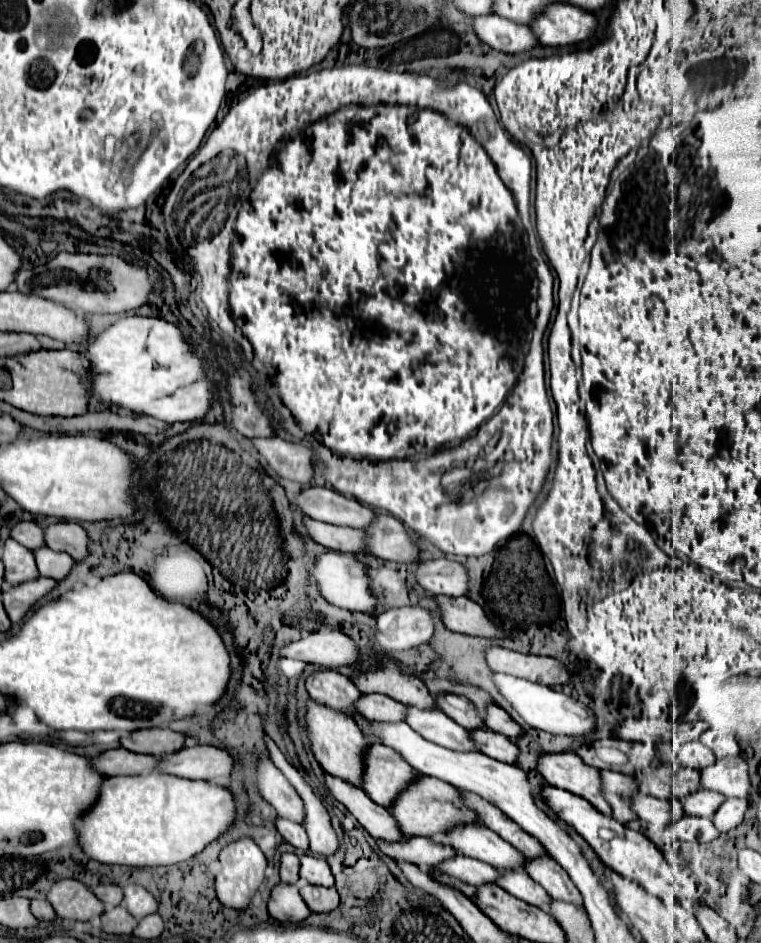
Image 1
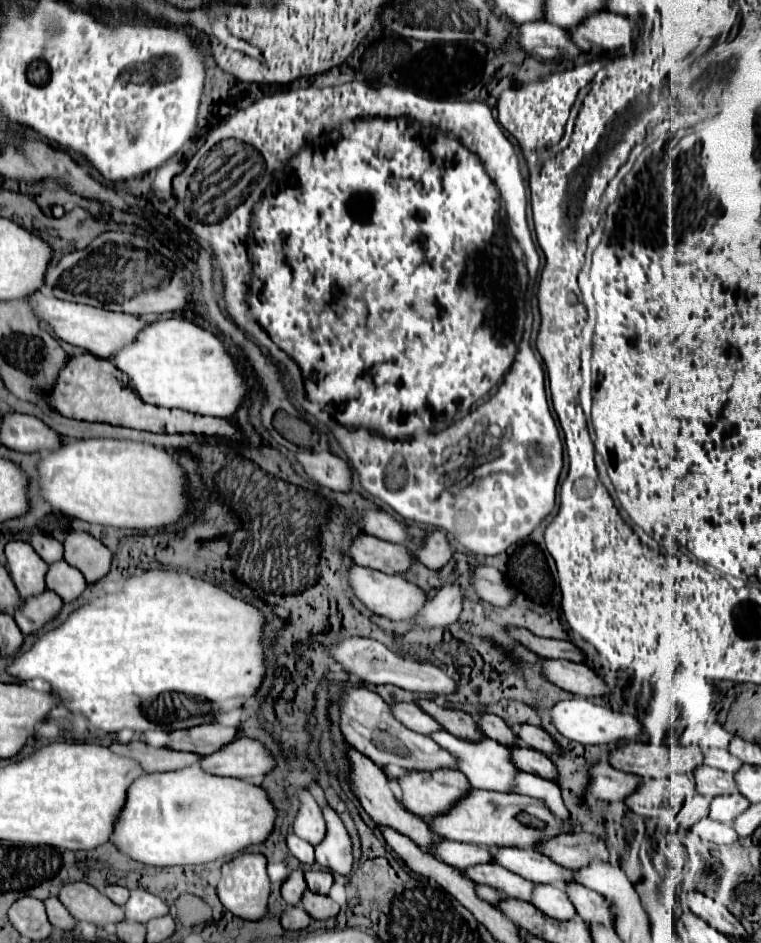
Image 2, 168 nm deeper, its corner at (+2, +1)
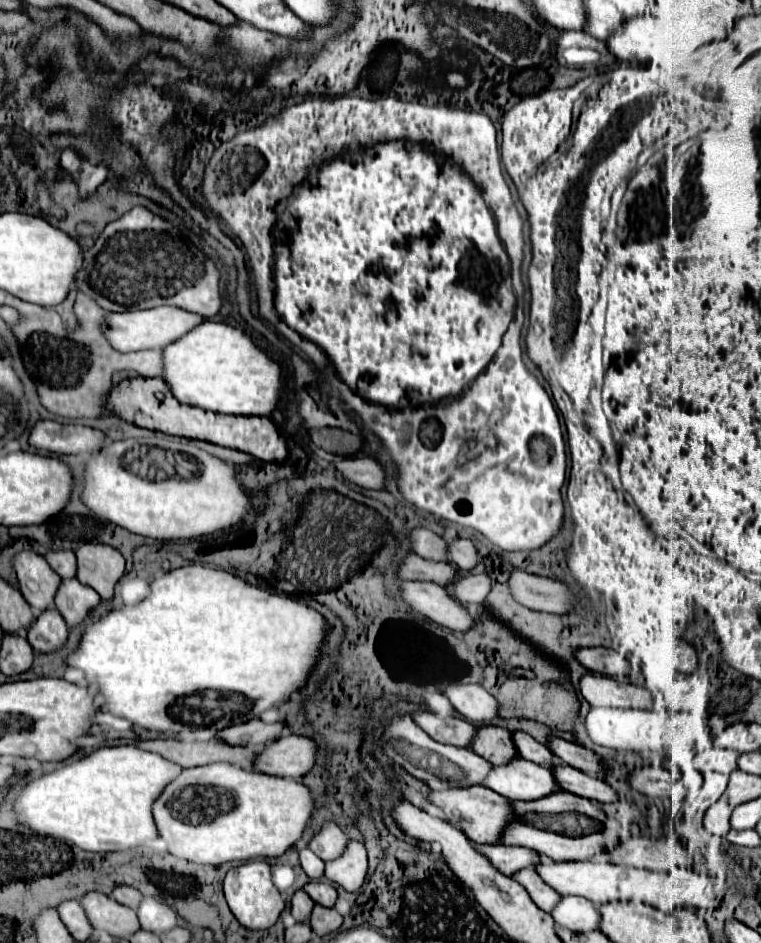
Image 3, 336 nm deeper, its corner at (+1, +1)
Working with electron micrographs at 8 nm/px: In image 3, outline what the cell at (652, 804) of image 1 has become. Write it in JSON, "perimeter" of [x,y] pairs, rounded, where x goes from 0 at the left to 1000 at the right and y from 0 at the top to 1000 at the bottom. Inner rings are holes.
{"perimeter":[[[946,848],[938,856],[933,856],[924,864],[922,873],[928,875],[930,881],[936,881],[938,885],[954,885],[962,875],[959,875],[959,862],[962,856],[957,854],[957,849]]]}

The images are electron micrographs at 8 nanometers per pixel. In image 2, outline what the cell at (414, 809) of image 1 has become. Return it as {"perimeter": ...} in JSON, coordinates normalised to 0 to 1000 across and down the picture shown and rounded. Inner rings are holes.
{"perimeter":[[[616,837],[616,845],[608,845],[590,858],[590,862],[580,866],[556,866],[556,871],[569,877],[569,881],[580,890],[593,892],[608,892],[608,894],[624,894],[637,898],[700,898],[711,888],[727,888],[735,885],[729,866],[719,860],[719,856],[698,845],[687,843],[671,843],[671,841],[653,841],[653,839],[635,839],[635,837]],[[693,862],[708,871],[714,871],[714,879],[703,879],[695,875],[687,875],[682,871],[682,864]]]}

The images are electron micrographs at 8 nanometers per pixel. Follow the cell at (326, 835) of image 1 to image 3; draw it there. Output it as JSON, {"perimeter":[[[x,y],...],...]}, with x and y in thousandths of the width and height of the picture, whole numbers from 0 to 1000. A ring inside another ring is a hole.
{"perimeter":[[[460,892],[455,905],[447,911],[428,915],[428,932],[444,936],[455,945],[465,947],[476,941],[484,924],[484,909],[481,900],[470,892]]]}

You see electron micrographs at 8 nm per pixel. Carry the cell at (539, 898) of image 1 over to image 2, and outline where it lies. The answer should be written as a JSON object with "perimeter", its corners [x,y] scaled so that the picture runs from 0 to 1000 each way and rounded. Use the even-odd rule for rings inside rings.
{"perimeter":[[[703,936],[698,958],[708,966],[714,966],[716,970],[721,970],[727,975],[748,977],[748,975],[753,975],[758,970],[756,962],[742,951],[742,945],[735,943],[735,941],[729,941],[729,938],[721,938],[721,936]]]}

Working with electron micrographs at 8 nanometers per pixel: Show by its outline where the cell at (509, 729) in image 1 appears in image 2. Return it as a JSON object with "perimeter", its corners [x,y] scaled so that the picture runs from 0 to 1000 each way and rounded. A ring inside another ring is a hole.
{"perimeter":[[[682,769],[682,775],[679,775],[679,782],[687,786],[690,792],[698,792],[698,794],[706,794],[716,801],[724,801],[724,799],[735,799],[732,790],[724,786],[724,782],[706,769]]]}

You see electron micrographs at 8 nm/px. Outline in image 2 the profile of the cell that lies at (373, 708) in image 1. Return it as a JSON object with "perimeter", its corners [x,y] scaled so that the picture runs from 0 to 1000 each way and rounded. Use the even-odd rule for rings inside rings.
{"perimeter":[[[516,745],[514,748],[514,756],[516,756],[516,760],[522,760],[522,765],[530,765],[530,769],[535,773],[548,775],[548,777],[556,777],[556,779],[580,773],[580,769],[566,758],[556,756],[543,745]]]}

